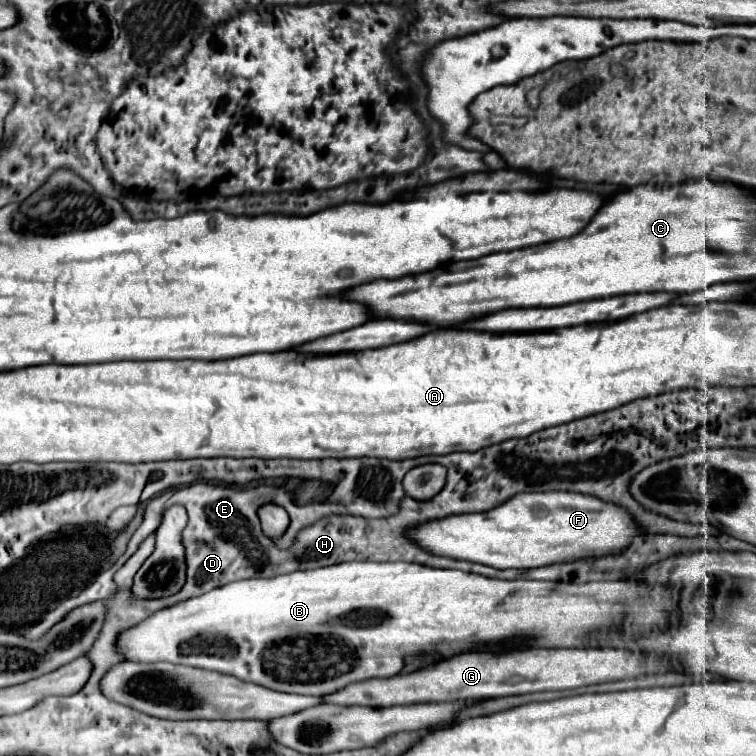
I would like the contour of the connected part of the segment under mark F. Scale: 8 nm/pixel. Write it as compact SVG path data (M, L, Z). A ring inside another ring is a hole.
M546 491L514 495L500 507L484 513L448 515L418 523L416 527L406 529L404 537L438 557L482 563L494 569L532 569L568 559L618 553L644 537L644 533L624 509L612 507L612 503L582 493ZM464 525L466 545L462 543Z

